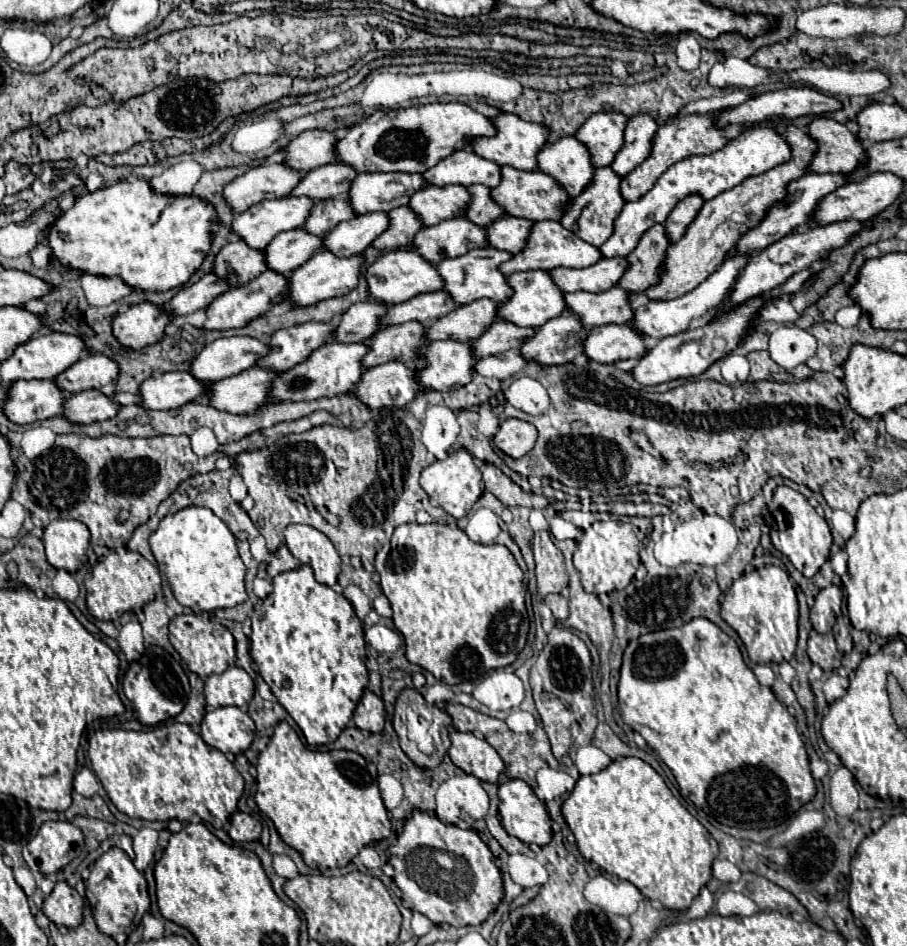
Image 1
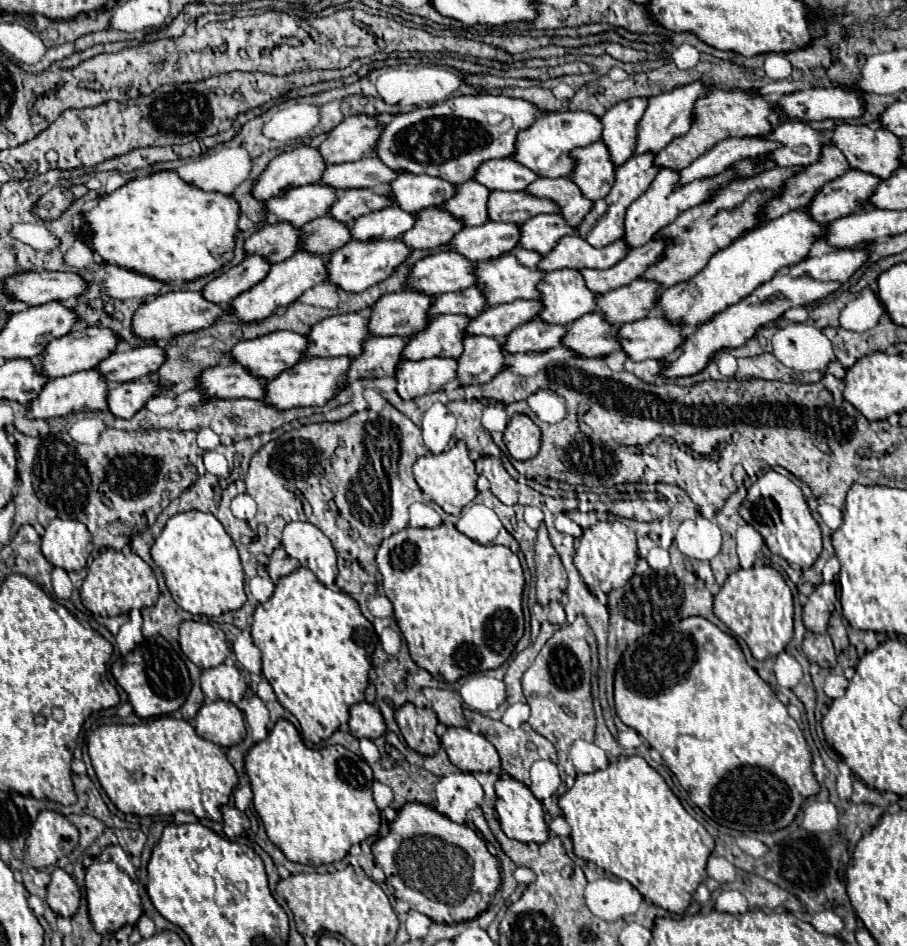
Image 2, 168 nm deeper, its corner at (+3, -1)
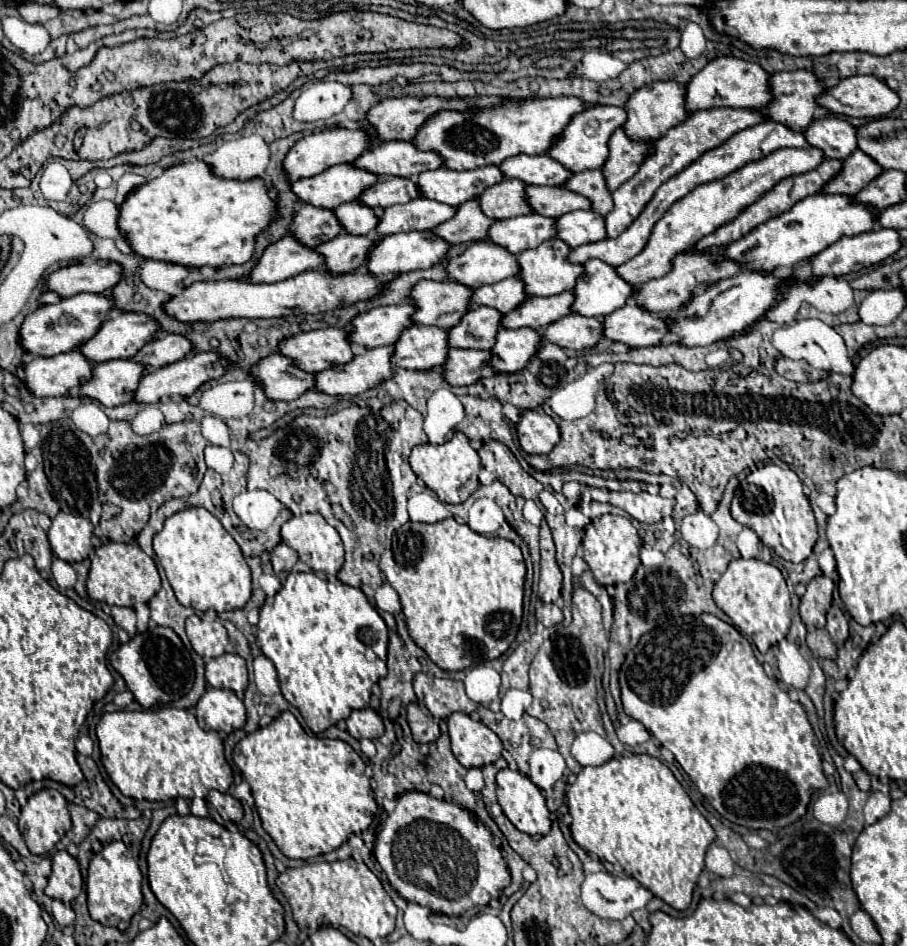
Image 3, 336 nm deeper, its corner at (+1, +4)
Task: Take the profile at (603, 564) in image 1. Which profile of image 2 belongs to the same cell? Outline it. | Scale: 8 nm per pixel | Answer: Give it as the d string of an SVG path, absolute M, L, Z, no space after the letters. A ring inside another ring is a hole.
M599 520L591 528L583 530L583 536L577 542L575 566L587 586L597 586L603 592L611 592L613 588L623 588L637 566L637 542L635 534L619 520Z

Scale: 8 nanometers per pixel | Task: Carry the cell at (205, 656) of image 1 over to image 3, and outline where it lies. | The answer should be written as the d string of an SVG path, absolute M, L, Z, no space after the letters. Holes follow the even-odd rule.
M209 610L205 612L203 619L197 615L191 615L185 621L187 637L189 637L193 649L205 659L223 655L227 649L227 643L229 643L227 631L216 614Z

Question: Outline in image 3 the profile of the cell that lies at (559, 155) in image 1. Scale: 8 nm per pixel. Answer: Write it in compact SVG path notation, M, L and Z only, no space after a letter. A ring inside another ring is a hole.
M621 127L611 135L609 159L601 167L605 183L611 193L637 173L643 157L649 151L651 151L651 141L629 141Z

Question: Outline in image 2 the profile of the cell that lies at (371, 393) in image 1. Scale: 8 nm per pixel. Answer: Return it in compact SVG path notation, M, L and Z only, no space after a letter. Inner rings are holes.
M425 358L403 362L397 370L397 392L403 400L413 400L423 394L441 392L443 386L457 378L455 358Z

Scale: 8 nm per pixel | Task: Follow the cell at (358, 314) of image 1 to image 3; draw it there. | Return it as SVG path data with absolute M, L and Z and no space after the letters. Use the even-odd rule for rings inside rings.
M429 281L429 283L417 283L417 287L413 287L413 305L417 307L417 311L413 313L413 321L417 325L435 325L441 329L451 329L453 325L459 323L459 319L463 317L463 313L469 309L469 297L471 297L471 289L457 283L457 281Z

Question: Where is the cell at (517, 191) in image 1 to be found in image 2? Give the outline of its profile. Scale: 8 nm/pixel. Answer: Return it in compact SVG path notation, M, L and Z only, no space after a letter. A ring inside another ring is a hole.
M539 178L531 184L531 188L527 188L527 192L539 198L555 200L567 224L575 226L581 224L593 208L593 202L581 194L579 186L571 178Z

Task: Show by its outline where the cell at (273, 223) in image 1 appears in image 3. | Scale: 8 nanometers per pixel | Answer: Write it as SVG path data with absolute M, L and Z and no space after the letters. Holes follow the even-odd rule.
M349 163L333 165L321 175L299 179L291 185L301 203L313 207L335 209L341 203L349 203L361 195L361 191L377 181L377 175L363 169L355 169Z

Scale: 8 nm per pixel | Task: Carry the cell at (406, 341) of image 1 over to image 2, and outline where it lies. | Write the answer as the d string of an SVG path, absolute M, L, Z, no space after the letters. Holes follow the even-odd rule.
M461 314L435 316L423 332L415 334L407 342L403 356L407 360L423 360L431 356L459 358L463 352L463 338L467 336L469 322L471 318Z

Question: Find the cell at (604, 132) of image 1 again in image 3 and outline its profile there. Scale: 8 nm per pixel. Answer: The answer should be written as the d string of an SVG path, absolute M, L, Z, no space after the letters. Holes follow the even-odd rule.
M657 81L641 87L641 91L635 91L629 97L629 103L625 105L627 121L623 123L625 135L629 139L657 139L665 135L671 127L683 123L689 115L685 111L685 87L675 81Z

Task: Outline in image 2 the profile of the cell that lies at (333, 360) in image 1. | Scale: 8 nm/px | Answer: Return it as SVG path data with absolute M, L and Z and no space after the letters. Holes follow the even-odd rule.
M373 336L363 348L363 356L351 362L351 380L375 378L375 376L395 376L397 366L403 362L405 338L399 336Z

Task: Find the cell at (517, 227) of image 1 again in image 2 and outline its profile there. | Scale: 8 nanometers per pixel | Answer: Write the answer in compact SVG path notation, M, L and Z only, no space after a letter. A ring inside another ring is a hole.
M539 214L521 224L523 240L521 246L527 250L535 250L539 254L549 254L559 238L563 236L577 236L577 228L569 226L561 214Z

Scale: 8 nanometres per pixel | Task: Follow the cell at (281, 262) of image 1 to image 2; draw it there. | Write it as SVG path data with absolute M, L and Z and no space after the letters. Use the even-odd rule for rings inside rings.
M321 216L307 222L303 232L307 232L307 244L303 244L303 250L319 252L321 256L329 256L351 240L351 228L333 216Z

